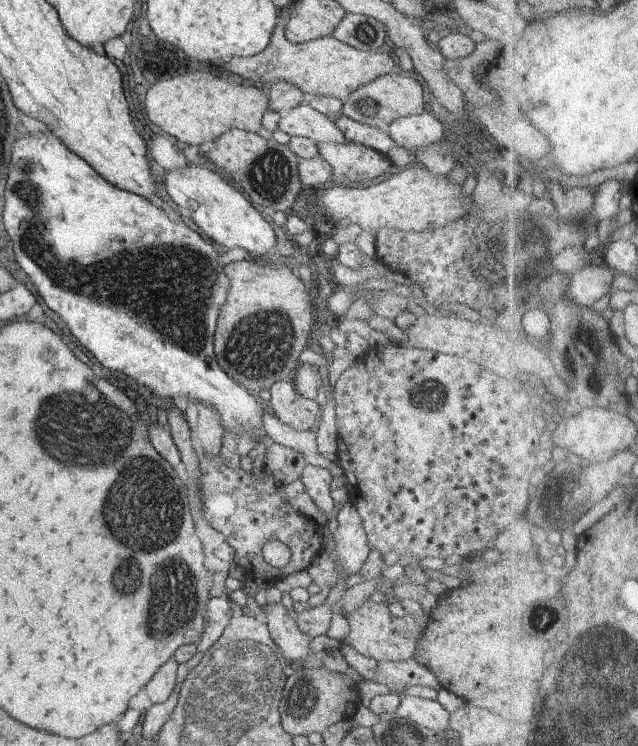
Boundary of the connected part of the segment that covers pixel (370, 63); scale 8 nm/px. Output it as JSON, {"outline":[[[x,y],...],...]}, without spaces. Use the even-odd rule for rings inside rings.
{"outline":[[[286,6],[280,11],[272,38],[260,54],[254,55],[254,58],[231,58],[225,64],[225,69],[231,74],[238,74],[238,76],[246,78],[246,80],[250,80],[250,78],[254,80],[260,76],[262,80],[270,81],[270,76],[272,76],[272,78],[276,78],[276,82],[278,78],[292,82],[304,92],[306,101],[311,95],[347,99],[352,92],[360,90],[362,86],[370,84],[372,80],[376,80],[380,76],[402,72],[394,52],[389,47],[374,52],[361,51],[340,42],[334,36],[324,36],[324,38],[300,44],[290,42],[284,34],[284,26],[290,18],[291,10],[292,7]]]}

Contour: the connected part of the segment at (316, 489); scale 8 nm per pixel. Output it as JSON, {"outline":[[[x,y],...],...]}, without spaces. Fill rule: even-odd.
{"outline":[[[307,464],[300,478],[312,503],[327,518],[332,519],[330,515],[336,507],[336,502],[332,498],[331,483],[333,478],[330,471],[324,467]]]}

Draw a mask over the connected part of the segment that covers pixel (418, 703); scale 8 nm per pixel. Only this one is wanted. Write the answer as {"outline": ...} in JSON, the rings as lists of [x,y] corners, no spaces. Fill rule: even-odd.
{"outline":[[[412,698],[412,700],[402,700],[397,707],[398,716],[428,730],[446,730],[449,727],[451,714],[438,701]]]}

